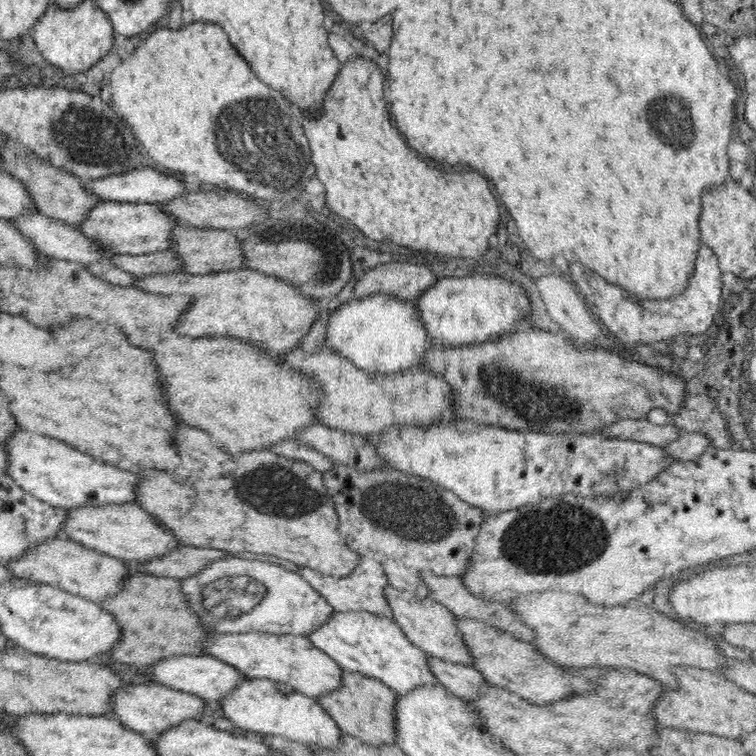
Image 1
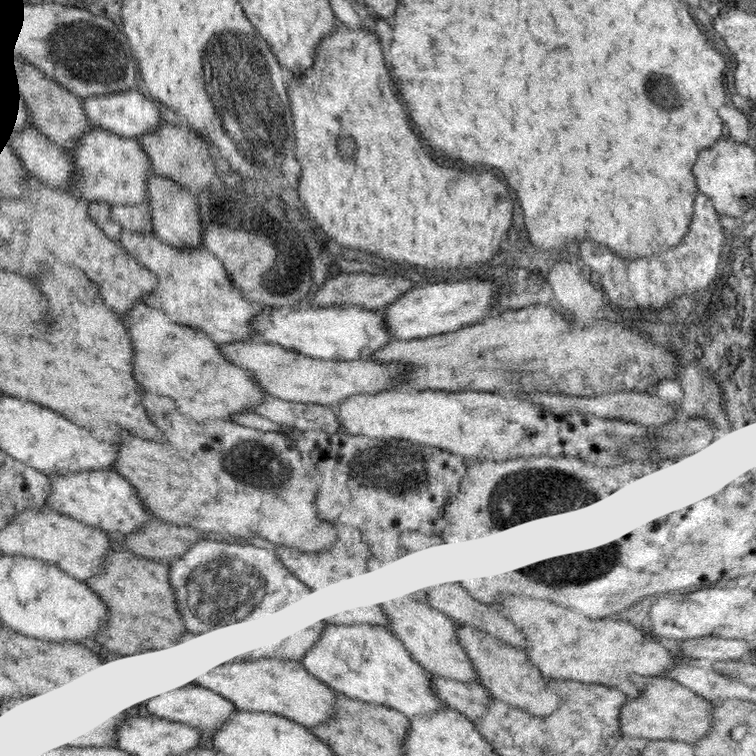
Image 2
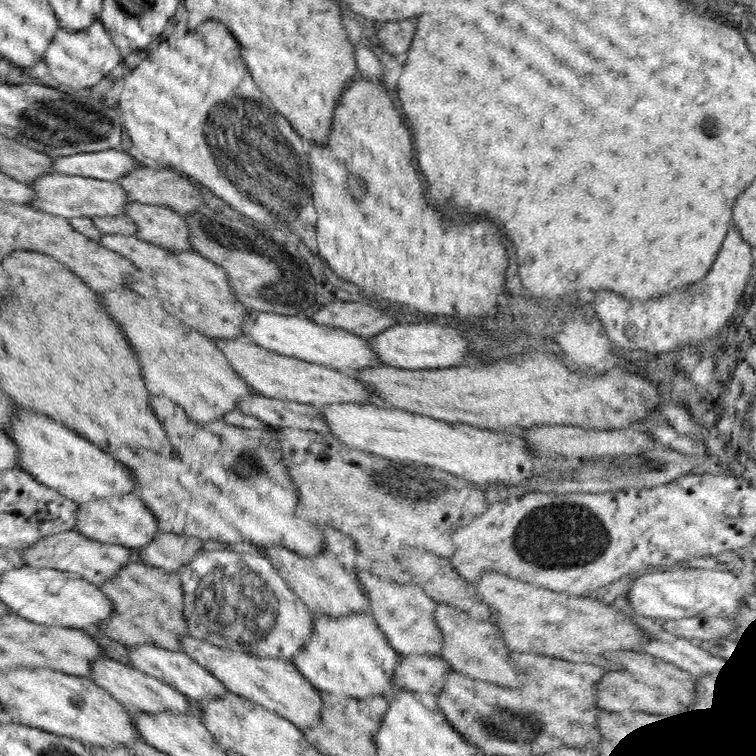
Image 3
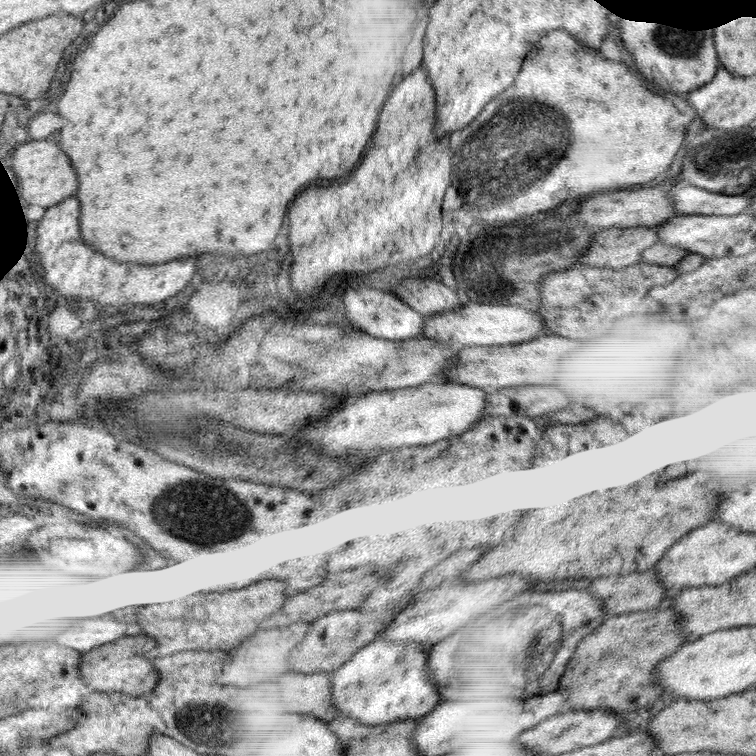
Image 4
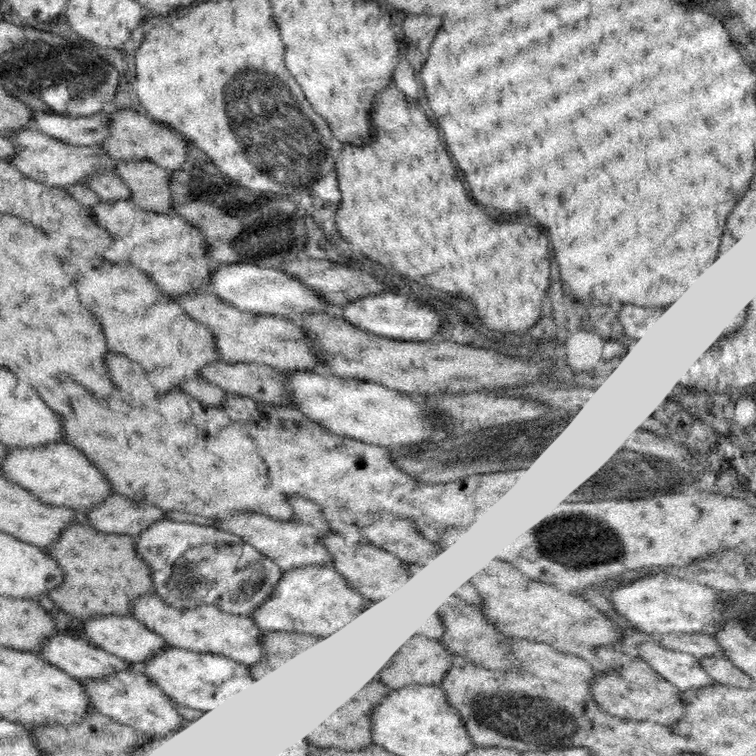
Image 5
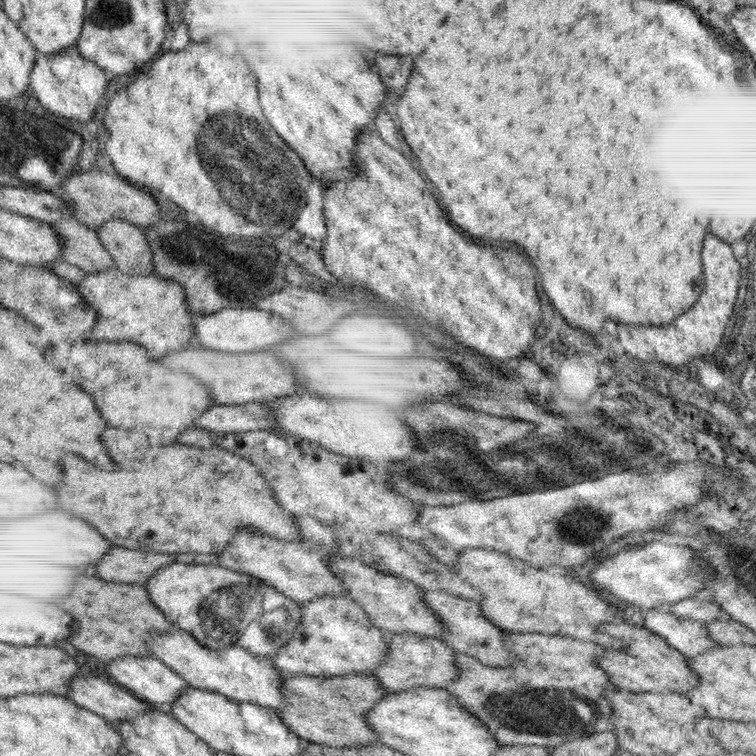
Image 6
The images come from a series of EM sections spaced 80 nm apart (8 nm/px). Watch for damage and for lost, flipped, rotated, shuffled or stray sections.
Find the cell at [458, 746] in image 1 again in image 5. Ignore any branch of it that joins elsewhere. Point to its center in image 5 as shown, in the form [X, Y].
[417, 722]

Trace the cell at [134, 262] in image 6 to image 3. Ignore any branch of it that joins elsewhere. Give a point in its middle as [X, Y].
[161, 226]

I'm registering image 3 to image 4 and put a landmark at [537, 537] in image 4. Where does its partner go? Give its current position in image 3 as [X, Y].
[258, 503]

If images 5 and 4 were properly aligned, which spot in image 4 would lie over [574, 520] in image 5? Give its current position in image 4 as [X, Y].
[210, 495]

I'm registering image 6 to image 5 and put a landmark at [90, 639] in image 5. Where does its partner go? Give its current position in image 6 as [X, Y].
[130, 685]

